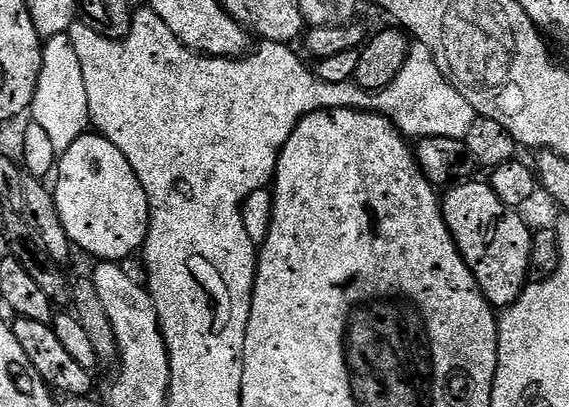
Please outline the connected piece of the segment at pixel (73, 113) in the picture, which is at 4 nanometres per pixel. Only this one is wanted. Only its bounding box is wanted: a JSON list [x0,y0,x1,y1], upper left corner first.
[29,33,90,154]

